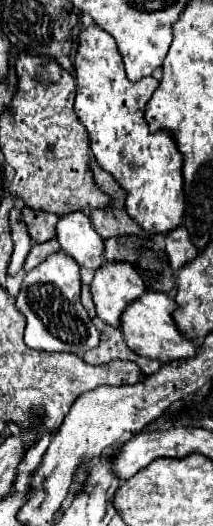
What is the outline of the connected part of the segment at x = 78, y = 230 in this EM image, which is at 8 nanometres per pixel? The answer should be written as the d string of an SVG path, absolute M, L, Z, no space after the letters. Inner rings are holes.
M82 211L64 215L60 217L56 231L62 251L68 253L80 267L96 271L104 265L104 241L94 231L88 215Z

